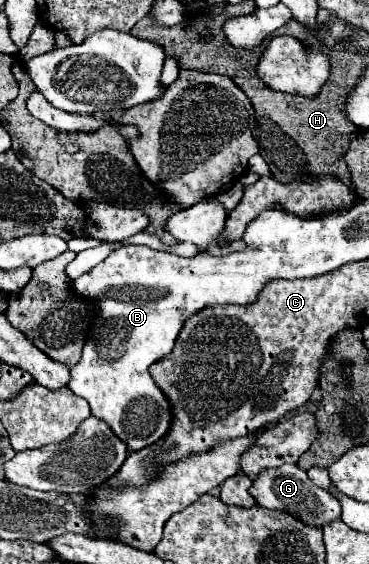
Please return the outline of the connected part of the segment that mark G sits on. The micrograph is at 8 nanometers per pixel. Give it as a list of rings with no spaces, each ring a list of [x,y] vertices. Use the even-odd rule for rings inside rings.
[[[283,465],[277,469],[261,471],[251,485],[251,495],[255,497],[257,505],[261,505],[265,509],[285,511],[285,513],[293,515],[295,519],[299,519],[301,523],[307,523],[311,527],[323,529],[327,523],[341,519],[341,503],[325,489],[313,485],[309,481],[307,473],[303,469],[299,469],[297,465]]]

